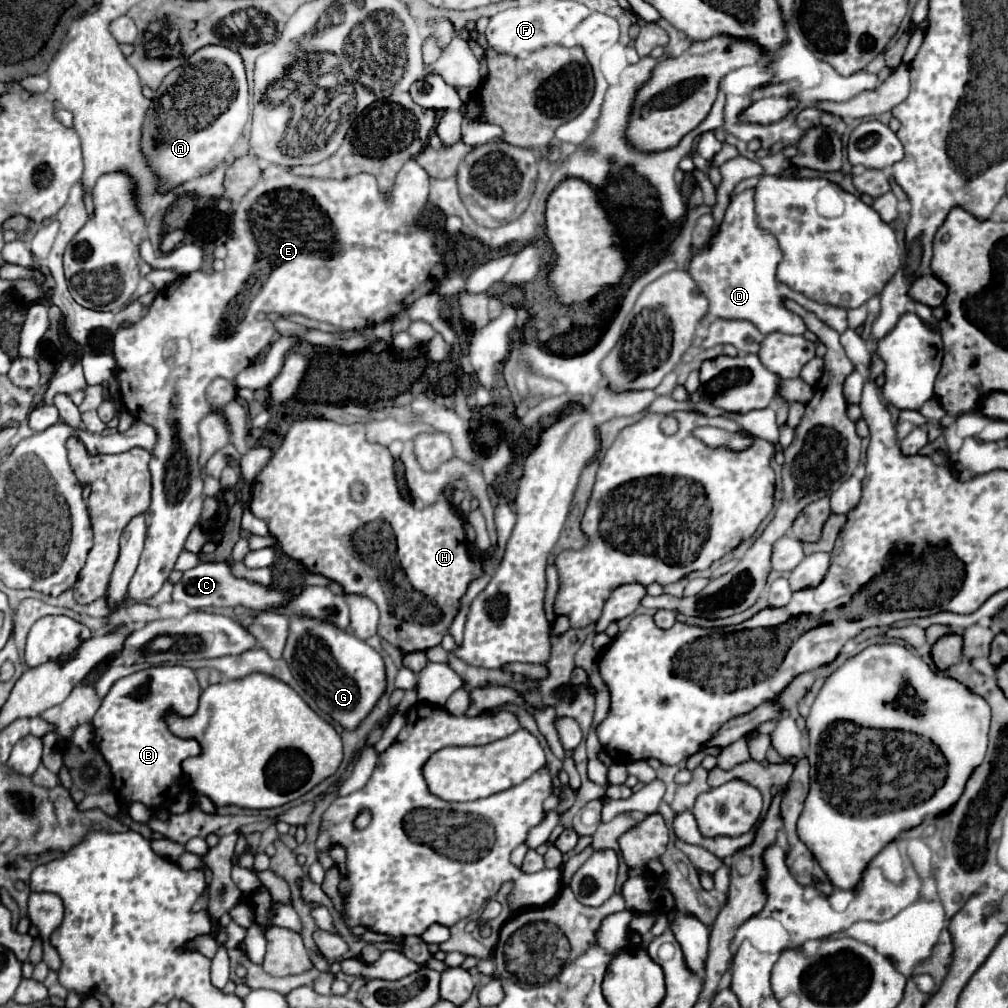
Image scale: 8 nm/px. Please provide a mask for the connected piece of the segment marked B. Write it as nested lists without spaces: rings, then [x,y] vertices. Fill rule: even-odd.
[[[161,665],[119,679],[103,697],[93,721],[95,739],[115,775],[115,795],[121,793],[125,783],[125,803],[141,801],[149,809],[161,807],[167,789],[183,777],[181,761],[201,753],[197,741],[183,741],[163,725],[163,709],[175,709],[183,713],[183,717],[195,713],[199,689],[193,669],[183,665]]]

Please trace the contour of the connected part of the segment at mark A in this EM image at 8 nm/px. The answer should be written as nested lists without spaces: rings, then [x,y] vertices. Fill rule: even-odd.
[[[207,45],[187,59],[187,65],[173,69],[157,89],[155,105],[145,115],[141,131],[141,151],[149,161],[153,175],[159,179],[157,193],[167,193],[177,185],[183,185],[195,177],[211,173],[217,165],[223,163],[231,147],[241,137],[247,119],[249,119],[249,95],[247,79],[239,53],[229,51],[221,45]]]

